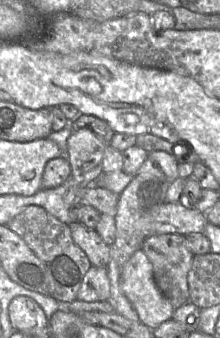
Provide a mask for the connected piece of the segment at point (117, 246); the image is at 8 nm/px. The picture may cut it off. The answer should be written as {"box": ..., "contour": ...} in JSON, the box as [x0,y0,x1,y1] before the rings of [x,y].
{"box":[107,174,168,321],"contour":[[[136,174],[131,182],[119,195],[117,211],[115,213],[116,238],[111,245],[111,258],[107,265],[110,280],[110,298],[114,312],[132,321],[139,321],[139,317],[121,288],[121,274],[125,263],[139,249],[144,241],[152,235],[152,222],[158,214],[160,206],[166,202],[168,181],[160,181],[152,175]]]}

